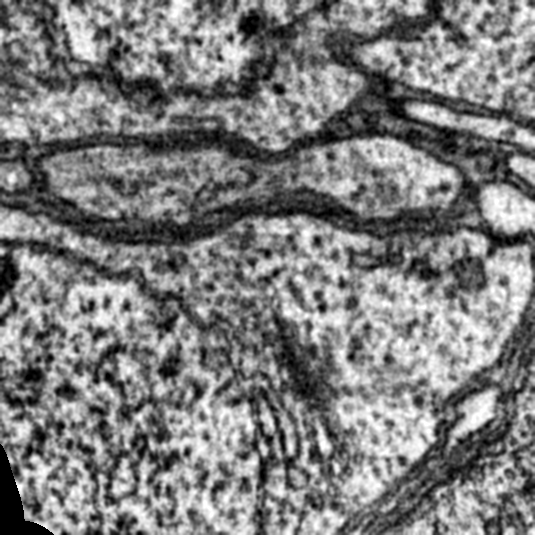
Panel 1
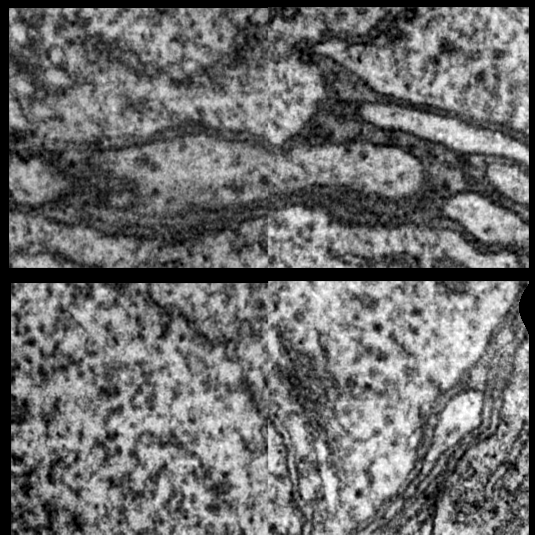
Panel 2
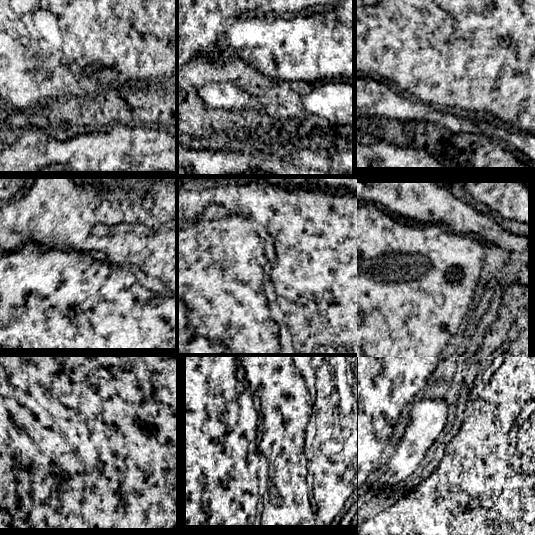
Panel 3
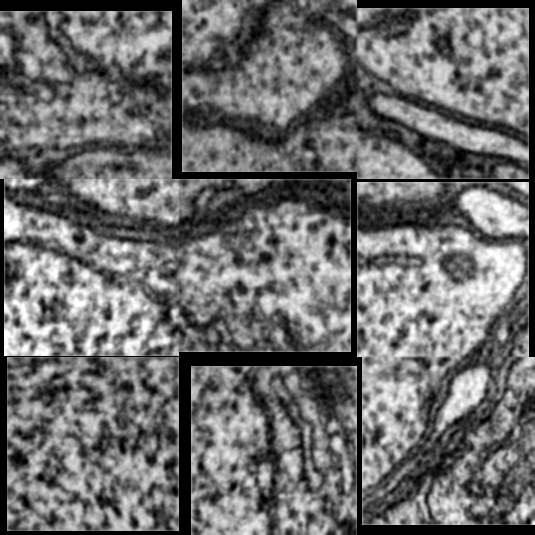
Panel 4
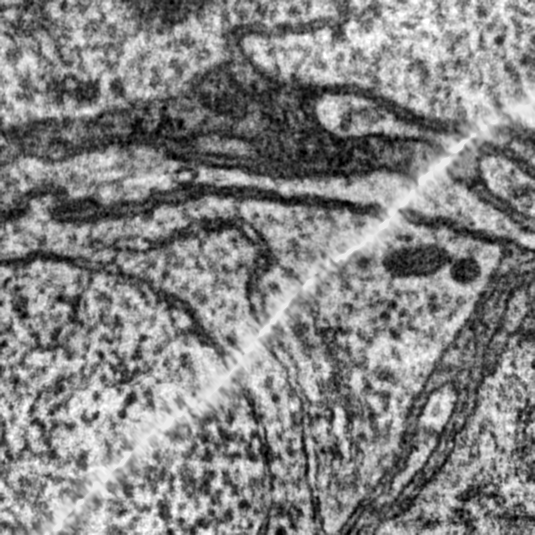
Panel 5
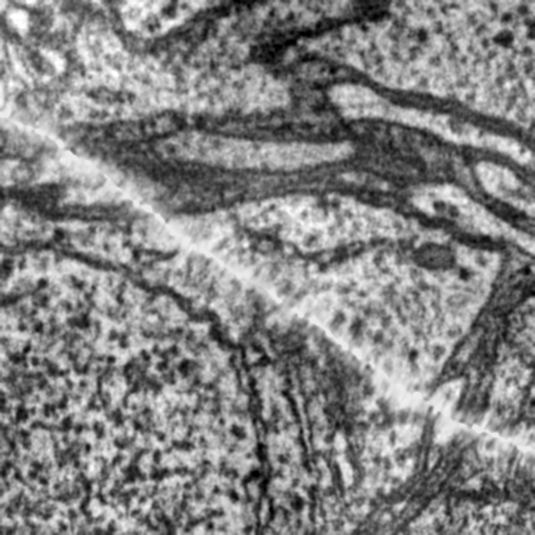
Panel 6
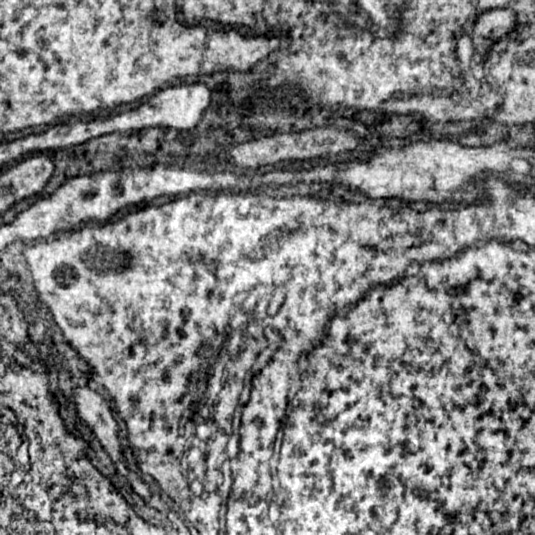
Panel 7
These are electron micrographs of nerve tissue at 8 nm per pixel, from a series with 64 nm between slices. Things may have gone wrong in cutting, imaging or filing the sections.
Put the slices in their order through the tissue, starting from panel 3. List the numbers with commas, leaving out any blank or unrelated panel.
3, 5, 7, 6, 2, 4, 1

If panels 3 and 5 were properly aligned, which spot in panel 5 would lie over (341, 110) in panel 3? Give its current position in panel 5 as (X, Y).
(344, 124)

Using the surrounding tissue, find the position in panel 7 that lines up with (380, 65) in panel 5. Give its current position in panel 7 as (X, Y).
(150, 63)

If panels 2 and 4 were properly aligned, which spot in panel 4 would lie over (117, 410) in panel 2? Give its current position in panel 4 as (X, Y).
(110, 395)

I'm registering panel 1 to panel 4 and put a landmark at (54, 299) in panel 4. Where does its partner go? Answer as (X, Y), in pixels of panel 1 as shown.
(56, 296)

